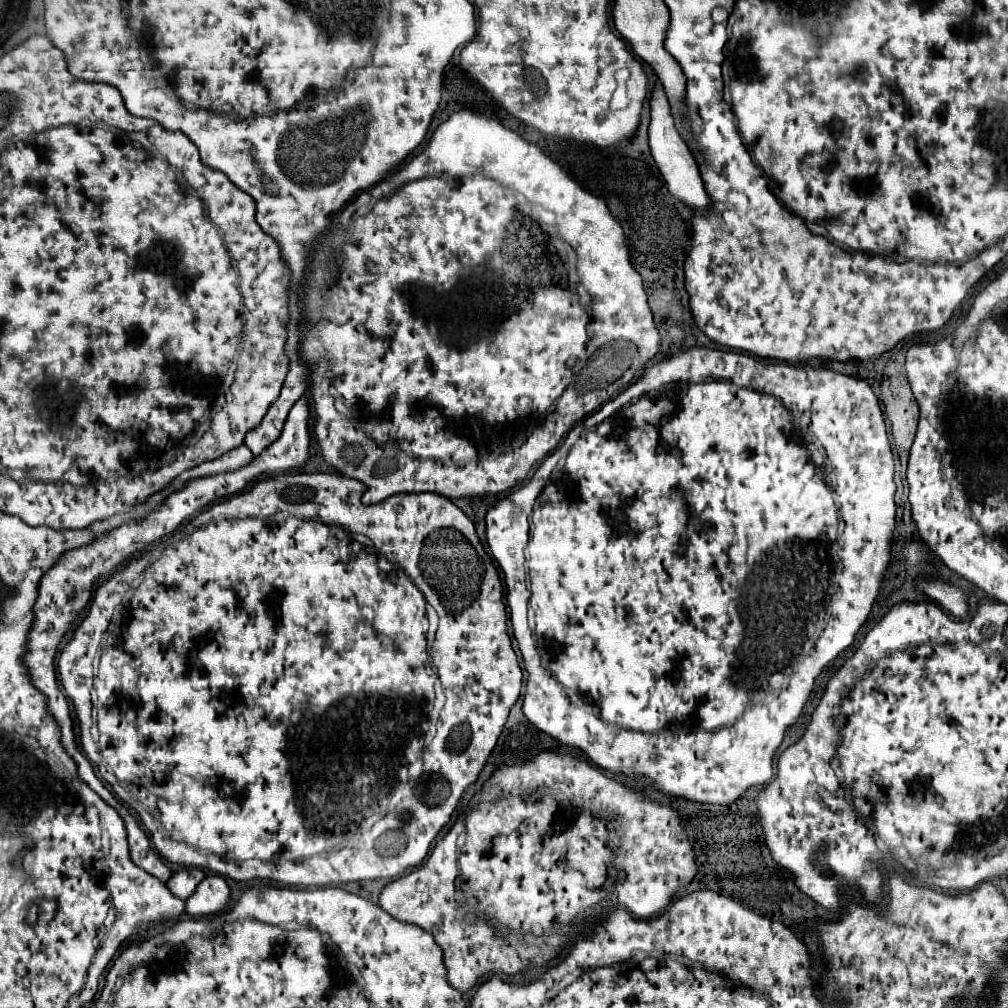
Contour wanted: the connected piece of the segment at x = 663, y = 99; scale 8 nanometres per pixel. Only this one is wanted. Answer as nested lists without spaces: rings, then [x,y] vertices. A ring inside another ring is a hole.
[[[655,85],[653,93],[651,93],[651,123],[649,123],[649,147],[651,147],[651,155],[669,187],[669,191],[681,199],[683,203],[687,203],[691,209],[707,209],[709,207],[709,197],[703,189],[703,179],[701,173],[697,169],[695,157],[691,155],[687,143],[683,141],[683,137],[679,135],[677,127],[675,127],[675,119],[671,113],[671,105],[667,101],[667,95],[663,91],[661,85]]]

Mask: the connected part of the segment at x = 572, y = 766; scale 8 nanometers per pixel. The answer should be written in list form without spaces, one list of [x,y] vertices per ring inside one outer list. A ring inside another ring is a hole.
[[[543,751],[543,753],[539,753],[533,761],[528,760],[522,765],[502,765],[495,771],[492,778],[484,784],[482,789],[474,795],[468,808],[470,811],[466,814],[465,825],[463,825],[461,821],[455,823],[455,825],[451,827],[451,831],[449,831],[443,839],[439,839],[439,841],[435,843],[435,847],[433,847],[429,859],[427,859],[421,867],[417,867],[417,871],[411,871],[409,875],[391,881],[391,883],[385,885],[383,891],[379,893],[379,905],[381,905],[383,911],[387,911],[391,917],[395,917],[395,919],[399,919],[399,921],[415,923],[415,925],[419,925],[421,929],[425,929],[427,933],[433,935],[435,943],[437,943],[437,945],[443,949],[443,953],[445,953],[445,967],[447,967],[449,985],[451,985],[453,989],[461,991],[461,993],[467,993],[469,989],[473,989],[473,987],[479,983],[479,979],[481,979],[483,975],[487,975],[487,973],[517,975],[517,973],[521,973],[521,971],[525,971],[525,969],[529,969],[529,967],[537,967],[537,965],[541,965],[541,963],[548,965],[558,957],[559,952],[562,950],[561,947],[556,946],[568,946],[570,944],[569,941],[573,940],[570,935],[576,933],[574,931],[576,928],[575,926],[578,926],[576,920],[578,920],[579,915],[584,914],[589,907],[595,907],[596,905],[596,909],[600,910],[600,912],[596,913],[596,919],[604,912],[609,912],[617,908],[627,908],[635,917],[639,917],[638,919],[647,919],[647,917],[651,917],[651,915],[659,915],[661,911],[665,911],[667,905],[671,903],[671,899],[675,897],[675,893],[677,893],[679,889],[687,887],[687,885],[695,879],[695,875],[697,875],[695,851],[693,851],[693,845],[691,845],[691,841],[687,839],[687,833],[685,833],[685,829],[683,829],[683,825],[681,825],[679,813],[677,813],[673,807],[667,807],[667,805],[661,805],[661,803],[653,803],[653,801],[649,799],[649,795],[645,793],[643,787],[627,787],[627,785],[623,785],[623,783],[619,783],[619,781],[615,781],[615,779],[609,779],[607,775],[603,775],[599,769],[591,767],[591,765],[589,765],[585,759],[581,759],[581,757],[573,757],[573,755],[569,757],[569,755],[561,755],[561,753],[555,753],[555,751]],[[541,785],[555,787],[555,789],[563,791],[563,794],[558,790],[546,786],[541,787]],[[529,787],[538,787],[538,789],[532,793],[515,791],[515,793],[511,793],[510,795],[510,789],[529,789]],[[619,815],[621,815],[621,829],[619,829],[619,831],[609,831],[617,829],[615,829],[611,823],[606,823],[605,820],[601,819],[613,817],[613,819],[617,821]],[[463,831],[465,831],[465,836],[464,838],[462,837],[460,843],[457,845],[459,835],[461,835]],[[621,841],[623,848],[623,863],[627,863],[627,867],[621,871],[621,881],[619,881],[619,875],[617,871],[615,871],[615,867],[613,867],[613,861],[616,856],[616,850],[621,846]],[[606,902],[610,902],[610,908],[605,911],[603,908],[605,908]],[[477,913],[485,915],[485,917],[495,925],[496,929],[499,927],[507,930],[507,933],[501,937],[499,941],[509,941],[509,947],[497,947],[497,931],[495,931],[495,927],[493,927],[493,925],[487,925],[485,919],[483,919],[481,915],[477,915]]]

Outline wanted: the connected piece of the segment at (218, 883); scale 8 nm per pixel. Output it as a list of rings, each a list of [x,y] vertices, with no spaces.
[[[207,875],[195,889],[193,897],[185,901],[185,911],[191,917],[213,915],[229,905],[229,887],[221,875]]]

